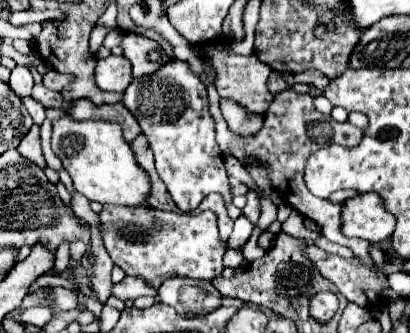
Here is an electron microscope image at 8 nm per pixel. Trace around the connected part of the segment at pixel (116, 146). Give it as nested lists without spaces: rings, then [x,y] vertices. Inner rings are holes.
[[[65,115],[53,121],[51,147],[71,175],[75,191],[85,195],[89,201],[125,207],[147,205],[151,197],[151,179],[137,163],[131,145],[123,139],[121,125],[109,121],[77,121]]]

